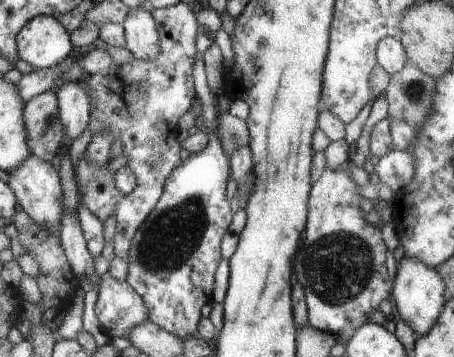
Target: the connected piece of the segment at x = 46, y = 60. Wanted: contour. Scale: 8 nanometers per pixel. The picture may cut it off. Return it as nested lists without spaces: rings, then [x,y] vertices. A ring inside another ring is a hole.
[[[37,16],[27,22],[18,36],[22,60],[34,69],[51,68],[65,62],[76,46],[71,32],[55,16]]]

